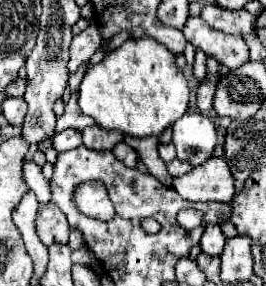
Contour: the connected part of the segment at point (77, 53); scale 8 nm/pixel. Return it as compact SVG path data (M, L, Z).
M92 18L90 24L88 24L88 28L84 32L80 32L78 36L74 36L74 40L72 40L70 60L68 60L70 74L74 74L82 62L90 60L100 44L102 44L102 34L98 30L98 24Z

